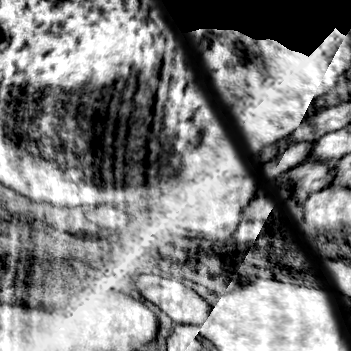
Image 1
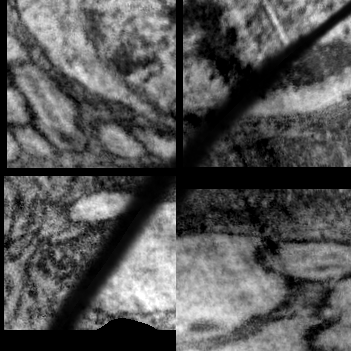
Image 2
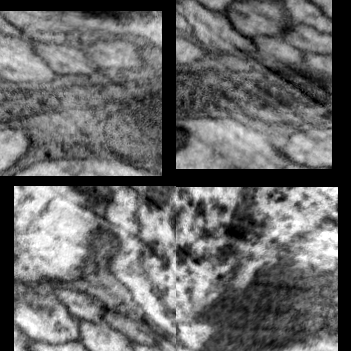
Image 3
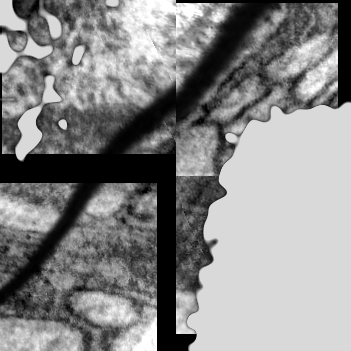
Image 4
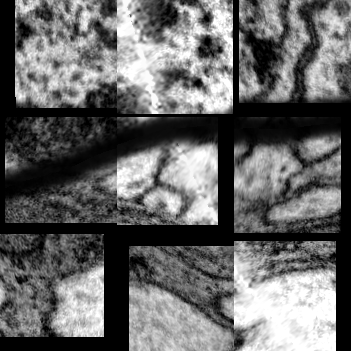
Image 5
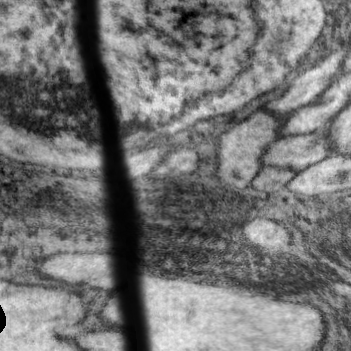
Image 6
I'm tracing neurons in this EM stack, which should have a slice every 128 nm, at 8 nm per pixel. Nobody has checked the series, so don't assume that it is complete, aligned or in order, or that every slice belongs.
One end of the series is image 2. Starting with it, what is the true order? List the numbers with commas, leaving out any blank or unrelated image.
2, 6, 4, 1, 3, 5

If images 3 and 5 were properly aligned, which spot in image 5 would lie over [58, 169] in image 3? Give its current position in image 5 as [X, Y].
[134, 281]

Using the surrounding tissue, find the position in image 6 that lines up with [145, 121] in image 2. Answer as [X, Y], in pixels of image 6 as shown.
[190, 126]

